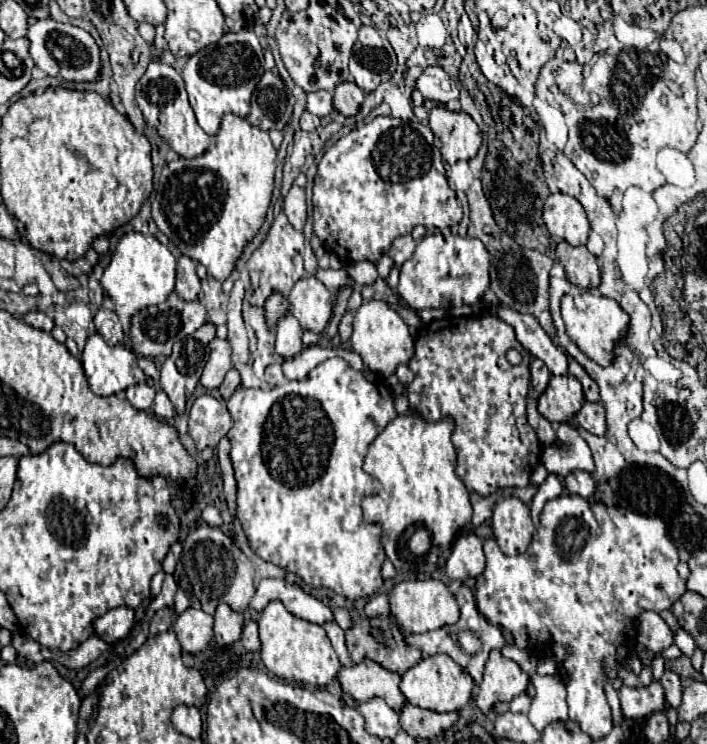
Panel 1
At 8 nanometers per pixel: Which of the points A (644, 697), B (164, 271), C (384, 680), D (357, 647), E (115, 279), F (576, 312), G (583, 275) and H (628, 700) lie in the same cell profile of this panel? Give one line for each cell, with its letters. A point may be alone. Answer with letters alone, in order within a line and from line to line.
A H
B E
C
D
F
G

